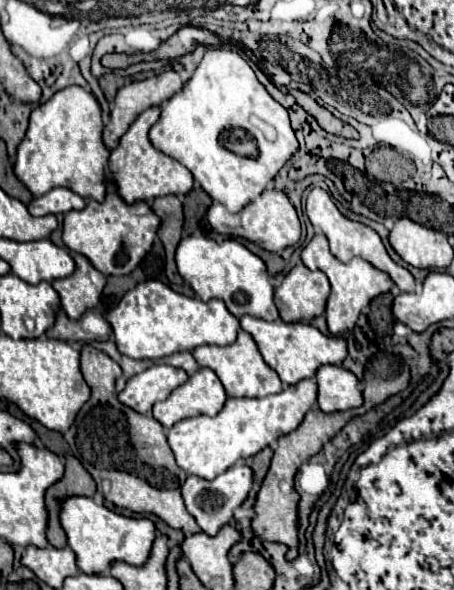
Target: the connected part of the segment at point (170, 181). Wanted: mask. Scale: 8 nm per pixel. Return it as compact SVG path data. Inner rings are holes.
M149 107L147 111L143 111L137 117L137 121L129 127L129 131L121 137L119 147L111 151L109 169L119 187L119 195L127 203L153 201L163 195L187 195L193 187L191 171L185 165L181 165L179 161L175 161L173 157L155 149L153 143L149 141L149 129L159 119L159 115L161 115L161 107Z

